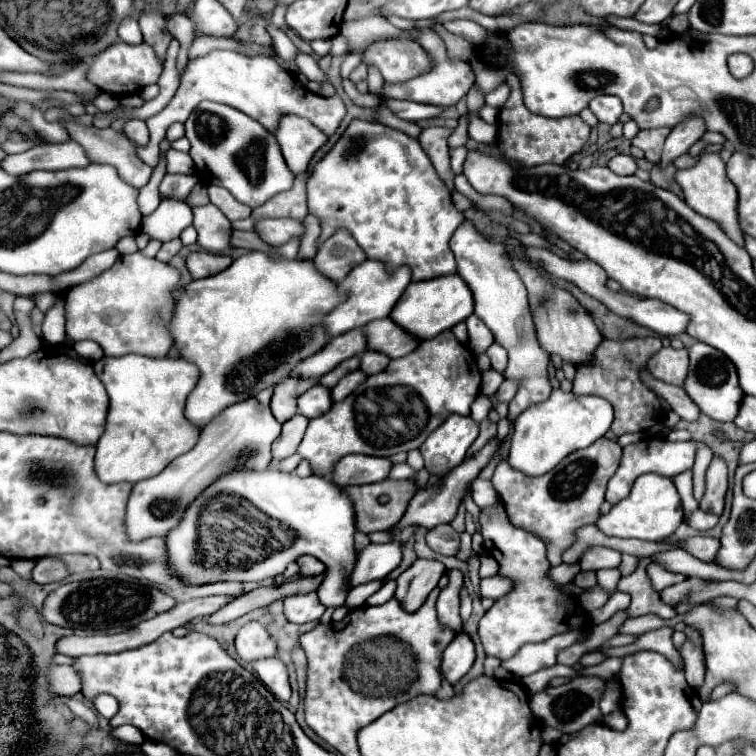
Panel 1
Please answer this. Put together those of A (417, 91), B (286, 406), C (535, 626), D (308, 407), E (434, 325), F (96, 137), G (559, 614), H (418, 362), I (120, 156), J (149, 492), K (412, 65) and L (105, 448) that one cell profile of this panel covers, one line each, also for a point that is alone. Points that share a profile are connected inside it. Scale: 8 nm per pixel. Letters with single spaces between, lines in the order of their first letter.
A
B
C G
D
E
F I
H
J
K
L

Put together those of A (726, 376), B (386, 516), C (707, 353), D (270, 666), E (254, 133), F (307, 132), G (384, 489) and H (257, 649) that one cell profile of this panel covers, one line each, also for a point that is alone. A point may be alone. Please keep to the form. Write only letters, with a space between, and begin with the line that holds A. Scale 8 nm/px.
A C
B G
D
E
F
H

